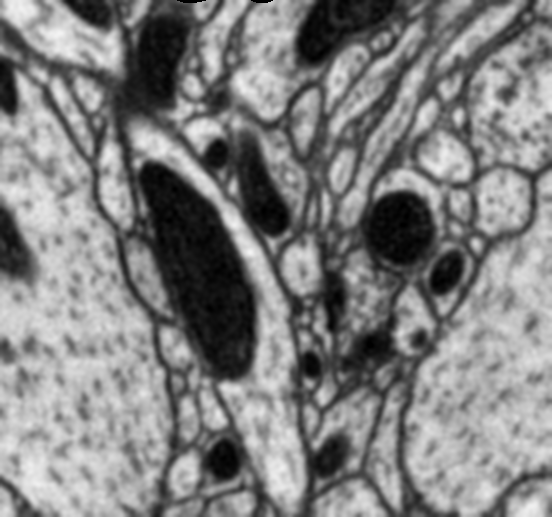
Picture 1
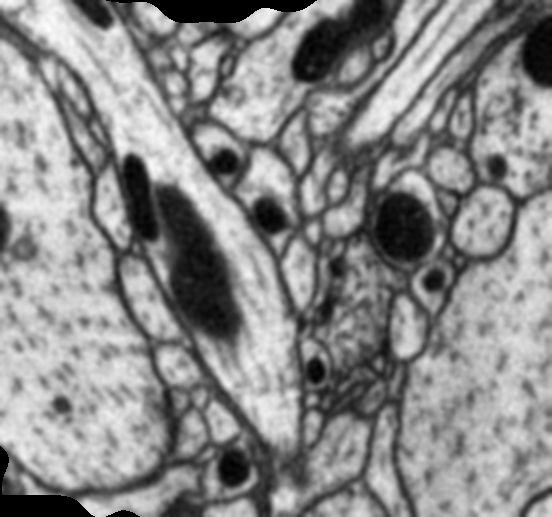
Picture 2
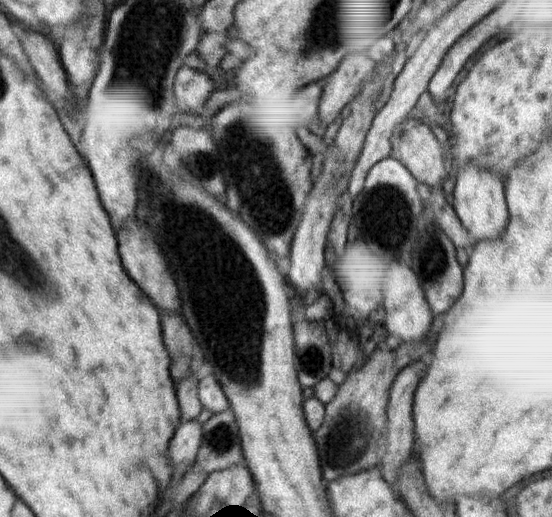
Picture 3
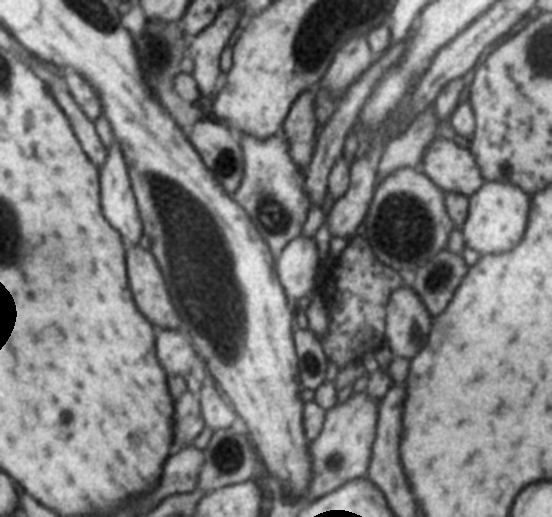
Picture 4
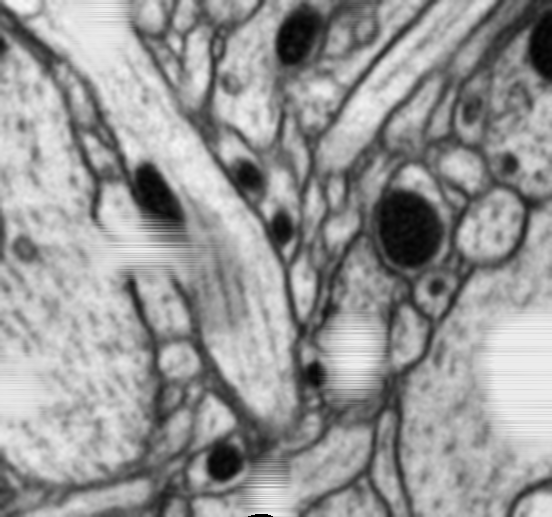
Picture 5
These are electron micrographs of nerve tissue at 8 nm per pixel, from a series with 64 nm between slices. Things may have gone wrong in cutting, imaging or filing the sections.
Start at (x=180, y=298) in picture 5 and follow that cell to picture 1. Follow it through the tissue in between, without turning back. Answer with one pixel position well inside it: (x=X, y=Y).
(x=144, y=272)

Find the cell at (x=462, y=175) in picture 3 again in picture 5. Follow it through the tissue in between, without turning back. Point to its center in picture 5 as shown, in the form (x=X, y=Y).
(x=491, y=230)

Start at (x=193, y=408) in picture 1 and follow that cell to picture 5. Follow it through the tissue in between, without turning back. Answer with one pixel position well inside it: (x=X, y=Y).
(x=170, y=438)

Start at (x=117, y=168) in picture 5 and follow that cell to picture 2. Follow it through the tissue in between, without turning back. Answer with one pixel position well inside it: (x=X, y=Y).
(x=92, y=151)

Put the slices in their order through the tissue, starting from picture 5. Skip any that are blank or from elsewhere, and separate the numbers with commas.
5, 2, 4, 1, 3

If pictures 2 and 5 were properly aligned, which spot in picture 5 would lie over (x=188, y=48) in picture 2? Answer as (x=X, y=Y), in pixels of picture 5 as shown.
(x=183, y=33)

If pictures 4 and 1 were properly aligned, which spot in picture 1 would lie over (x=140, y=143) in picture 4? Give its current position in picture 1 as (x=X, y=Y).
(x=138, y=140)

